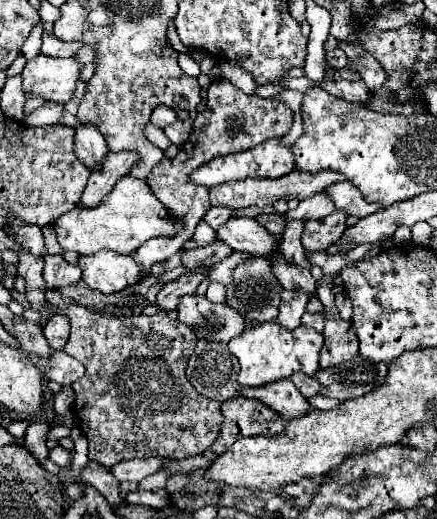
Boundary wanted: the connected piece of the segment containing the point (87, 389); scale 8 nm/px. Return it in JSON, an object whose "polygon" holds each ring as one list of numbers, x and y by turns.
{"polygon":[[50,287,44,289,44,295,50,305,58,307,70,319,72,331,68,343,64,345,64,353,86,367,84,377,74,381,72,389,76,395,74,419,88,439,88,457,92,461,110,469,112,465,134,457,184,459,202,455,214,443,222,423,220,403,202,397,186,379,188,359,196,347,196,335,188,325,178,319,170,319,166,313,138,317,104,315,62,297,58,289]]}

